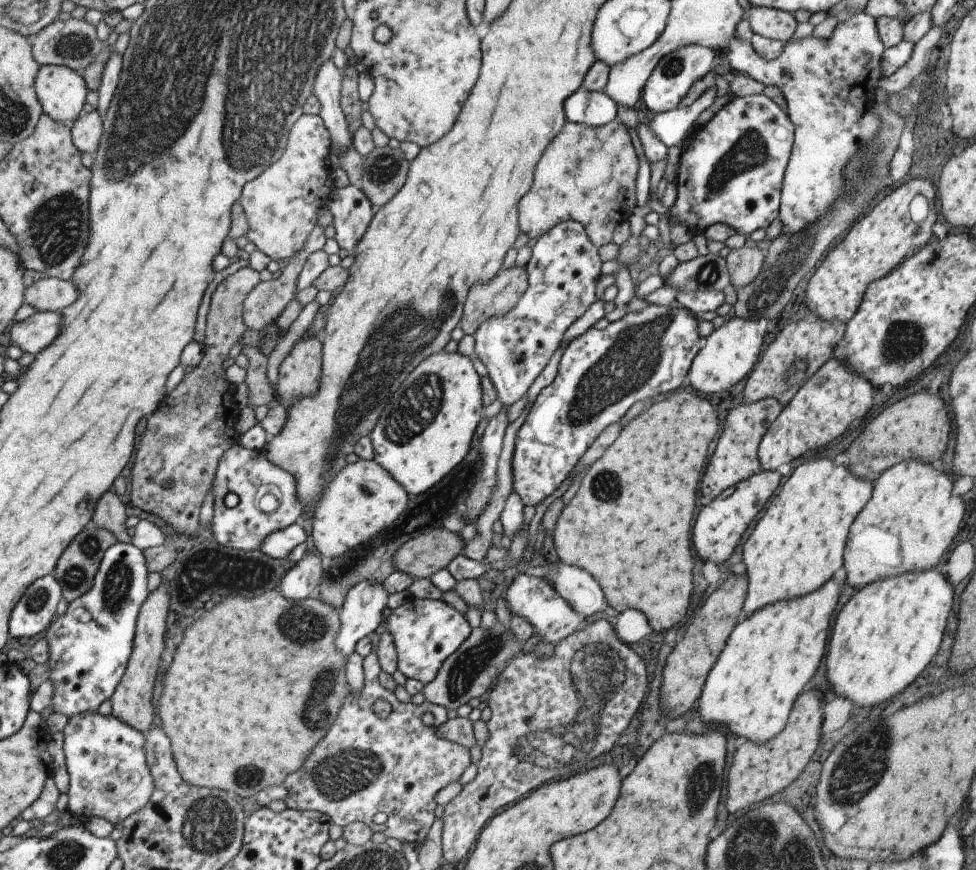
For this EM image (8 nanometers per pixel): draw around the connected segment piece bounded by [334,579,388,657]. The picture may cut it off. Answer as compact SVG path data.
M364 580L345 594L339 608L340 627L334 638L336 649L344 656L354 652L355 643L369 636L381 622L388 592L381 583Z

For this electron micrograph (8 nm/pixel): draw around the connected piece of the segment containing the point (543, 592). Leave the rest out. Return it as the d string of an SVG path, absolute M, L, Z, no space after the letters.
M521 573L515 575L505 592L505 604L511 615L518 615L536 634L541 642L549 642L554 646L566 636L579 630L584 616L576 614L567 603L543 580L532 575Z

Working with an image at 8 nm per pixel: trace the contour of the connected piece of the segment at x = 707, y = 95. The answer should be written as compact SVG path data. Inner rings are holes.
M715 85L707 87L704 93L697 96L688 106L655 114L654 118L648 122L652 133L661 139L667 148L677 146L685 136L687 128L696 126L695 119L701 111L715 100L715 89Z

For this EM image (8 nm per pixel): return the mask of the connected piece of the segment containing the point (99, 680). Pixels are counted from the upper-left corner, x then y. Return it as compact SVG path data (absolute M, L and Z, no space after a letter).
M113 543L109 548L105 549L103 556L100 558L97 570L92 578L91 586L87 592L84 592L81 596L78 596L75 600L67 603L67 608L63 616L55 618L53 622L48 626L45 632L45 638L48 644L48 679L53 682L55 692L50 701L53 707L53 712L65 714L65 716L80 715L81 713L95 713L98 710L98 706L104 701L108 700L113 692L115 686L118 685L119 679L122 677L125 665L127 664L133 642L134 628L136 618L138 617L139 607L142 605L143 600L147 596L147 585L146 585L146 560L143 553L135 548L131 543Z

